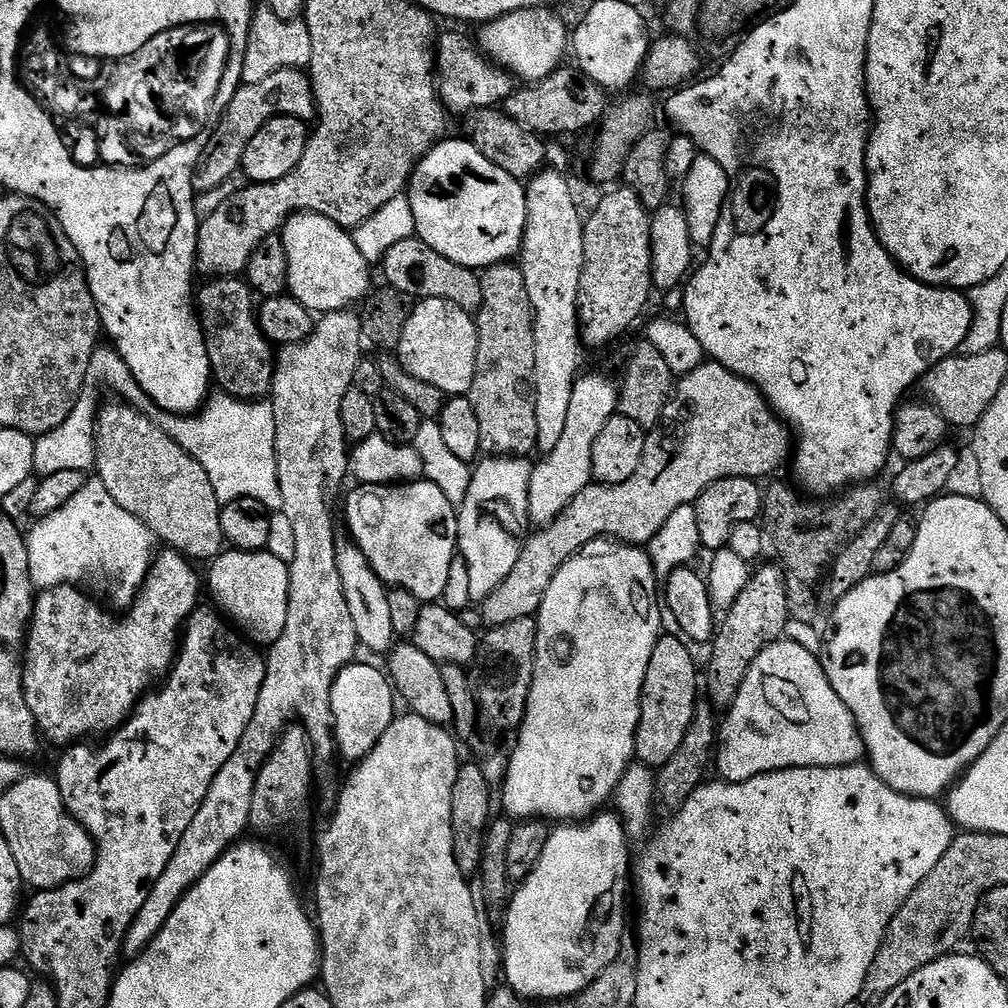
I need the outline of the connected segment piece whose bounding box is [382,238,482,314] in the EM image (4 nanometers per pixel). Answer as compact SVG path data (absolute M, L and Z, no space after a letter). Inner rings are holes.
M418 238L398 242L398 246L390 246L382 261L387 287L402 290L409 298L428 300L430 298L446 298L446 302L454 302L454 306L462 306L462 310L475 313L482 306L482 282L473 269L458 266L458 262L450 262L438 254L426 242Z

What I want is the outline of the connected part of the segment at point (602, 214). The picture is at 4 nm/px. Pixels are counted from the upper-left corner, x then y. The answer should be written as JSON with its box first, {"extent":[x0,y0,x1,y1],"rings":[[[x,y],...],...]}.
{"extent":[578,186,654,348],"rings":[[[616,186],[608,192],[600,200],[600,205],[593,210],[592,213],[587,213],[584,220],[584,261],[582,262],[582,278],[578,286],[578,318],[580,320],[580,338],[585,345],[588,344],[592,348],[604,348],[607,344],[612,344],[640,315],[644,312],[644,307],[648,304],[648,295],[653,295],[654,289],[652,286],[652,243],[650,242],[650,226],[652,218],[650,209],[640,201],[640,195],[630,187]]]}

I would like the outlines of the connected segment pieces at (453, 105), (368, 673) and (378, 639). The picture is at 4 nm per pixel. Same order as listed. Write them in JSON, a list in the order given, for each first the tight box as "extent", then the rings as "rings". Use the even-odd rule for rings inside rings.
[{"extent":[434,32,514,118],"rings":[[[464,32],[439,33],[434,49],[440,100],[449,113],[461,118],[483,108],[496,108],[510,98],[514,77],[507,68],[480,51],[479,43]]]},{"extent":[332,662,394,762],"rings":[[[353,662],[340,671],[332,687],[332,731],[336,742],[336,752],[344,755],[351,762],[364,759],[374,746],[378,746],[378,738],[386,734],[392,725],[394,711],[394,689],[385,673],[368,664]]]},{"extent":[336,538,398,654],"rings":[[[344,538],[337,543],[336,561],[338,574],[342,578],[342,590],[346,594],[346,606],[350,606],[350,618],[354,618],[356,639],[372,652],[387,654],[392,651],[398,637],[394,630],[394,621],[390,619],[389,589],[374,574],[366,554],[351,539]]]}]

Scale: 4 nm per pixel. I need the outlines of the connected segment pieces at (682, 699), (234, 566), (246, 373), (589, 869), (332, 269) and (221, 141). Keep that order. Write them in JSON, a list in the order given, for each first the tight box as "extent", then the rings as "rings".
[{"extent":[635,634,698,770],"rings":[[[664,634],[654,646],[654,654],[650,654],[650,666],[646,670],[646,682],[642,686],[642,698],[640,699],[640,721],[636,731],[635,755],[635,759],[649,769],[659,770],[663,764],[670,762],[671,756],[678,751],[678,746],[682,746],[682,738],[686,738],[686,730],[690,728],[690,722],[696,713],[698,676],[696,680],[696,660],[692,657],[691,650],[693,651],[679,635]]]},{"extent":[206,549,289,646],"rings":[[[236,549],[223,551],[209,565],[206,586],[215,601],[213,603],[241,630],[245,639],[258,646],[270,646],[282,636],[289,610],[289,565],[263,552],[240,552]]]},{"extent":[194,278,274,401],"rings":[[[212,278],[207,281],[204,289],[199,289],[194,304],[198,309],[200,325],[204,331],[206,354],[210,354],[210,366],[215,383],[220,384],[219,391],[234,397],[235,400],[255,401],[269,391],[272,387],[272,374],[274,371],[274,348],[264,337],[258,319],[258,304],[254,293],[247,283],[240,278]]]},{"extent":[504,810,630,1002],"rings":[[[601,810],[591,818],[585,818],[579,822],[564,822],[559,826],[553,827],[548,833],[546,850],[542,850],[542,858],[530,870],[530,874],[525,880],[519,881],[520,888],[511,893],[506,905],[504,916],[504,976],[507,987],[511,988],[517,996],[531,1000],[533,1002],[547,1002],[550,1000],[562,1000],[566,996],[576,996],[586,986],[590,986],[614,962],[614,958],[620,952],[620,937],[625,935],[624,928],[624,891],[630,888],[630,864],[628,868],[628,843],[630,837],[624,831],[624,821],[620,819],[615,811]]]},{"extent":[282,212,373,314],"rings":[[[298,212],[295,216],[288,217],[282,235],[288,262],[288,292],[295,300],[302,302],[306,310],[314,314],[340,312],[359,305],[369,295],[373,287],[372,272],[368,269],[371,268],[370,262],[362,258],[358,246],[354,246],[354,238],[349,229],[338,226],[333,220],[317,212]]]},{"extent":[192,68,310,194],"rings":[[[283,68],[270,78],[262,78],[262,82],[253,84],[241,83],[240,89],[234,94],[234,98],[228,103],[228,109],[220,117],[213,127],[204,152],[200,155],[200,161],[192,175],[192,191],[199,194],[209,192],[218,186],[228,184],[231,176],[241,171],[240,163],[246,154],[246,146],[250,138],[254,138],[256,131],[268,120],[273,120],[277,114],[283,113],[288,104],[288,96],[296,104],[309,103],[310,80],[301,69]]]}]

